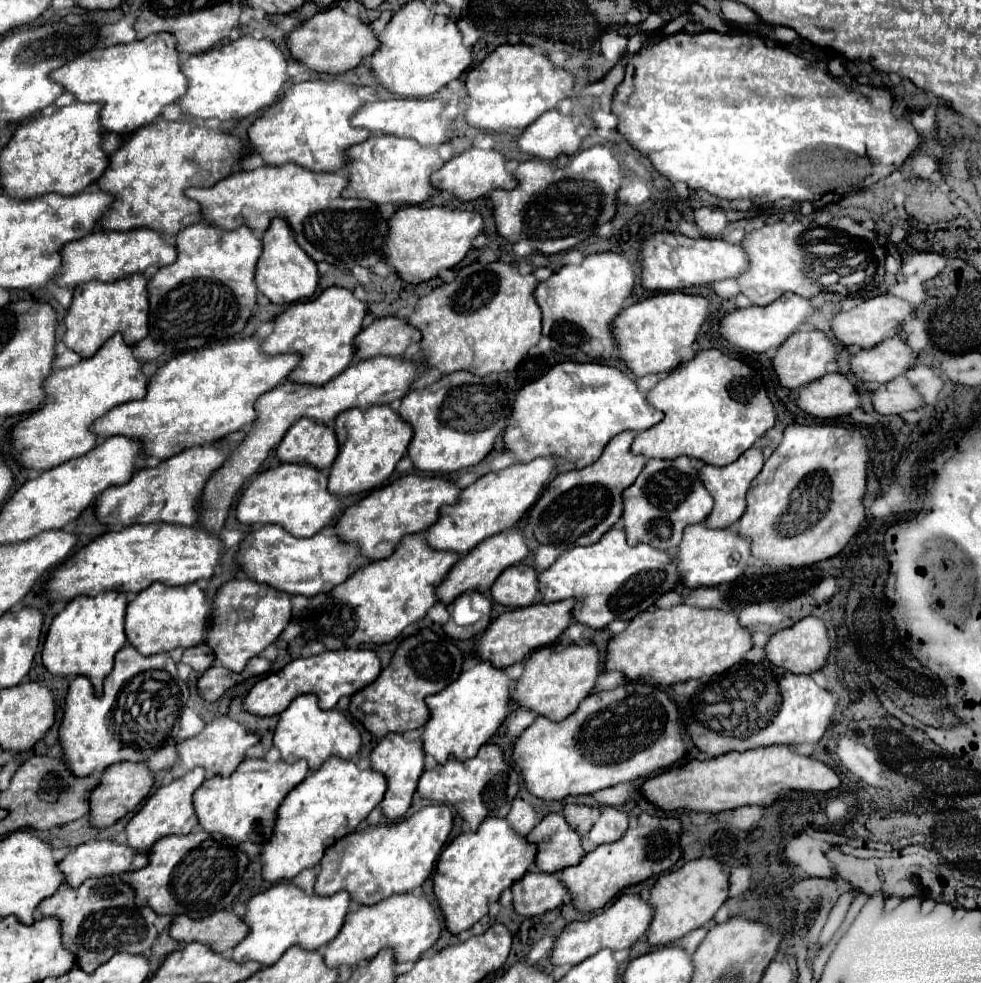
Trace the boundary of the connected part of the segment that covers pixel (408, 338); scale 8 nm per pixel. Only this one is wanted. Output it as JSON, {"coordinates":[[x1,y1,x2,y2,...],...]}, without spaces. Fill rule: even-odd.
{"coordinates":[[394,316,374,320,368,328,358,332,358,352,360,360,370,356,402,356,410,344,418,344,422,338,420,330,398,320]]}

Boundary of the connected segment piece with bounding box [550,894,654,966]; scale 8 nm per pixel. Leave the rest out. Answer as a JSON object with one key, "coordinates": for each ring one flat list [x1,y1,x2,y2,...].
{"coordinates":[[624,894,618,900,614,900,608,908,594,914,590,920,578,920,570,922,562,934,556,938,554,948,550,952,550,964,564,966,564,964,580,964,582,960,590,958,602,948,610,950,624,950,630,948,640,936,646,934,650,922,652,922,652,908,648,902,644,902,638,894]]}

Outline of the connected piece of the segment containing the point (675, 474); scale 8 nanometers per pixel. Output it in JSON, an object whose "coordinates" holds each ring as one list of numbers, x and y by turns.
{"coordinates":[[680,456,674,462,654,458,648,460,634,484,626,488,626,492,622,492,622,498,622,522,628,544,650,544,652,548,658,548,662,552,674,552,682,540,682,530,688,524,704,522,714,504,712,496,706,492,698,478,696,464,686,456]]}

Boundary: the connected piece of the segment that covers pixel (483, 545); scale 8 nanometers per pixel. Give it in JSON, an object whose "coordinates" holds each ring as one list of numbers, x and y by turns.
{"coordinates":[[512,528,508,532,502,532,502,534,496,534,496,536,490,536,486,538,484,542,480,542,474,550,470,550,464,558,458,560,458,564,454,564,452,572,446,576,446,580,442,580,442,588,438,588,438,600,442,604,452,604,460,594,464,592,480,592,484,594,492,584,494,580,502,574,502,570,506,570,508,566,514,566,514,564,520,564,526,556,528,556,528,546,524,544,524,538,522,534]]}

